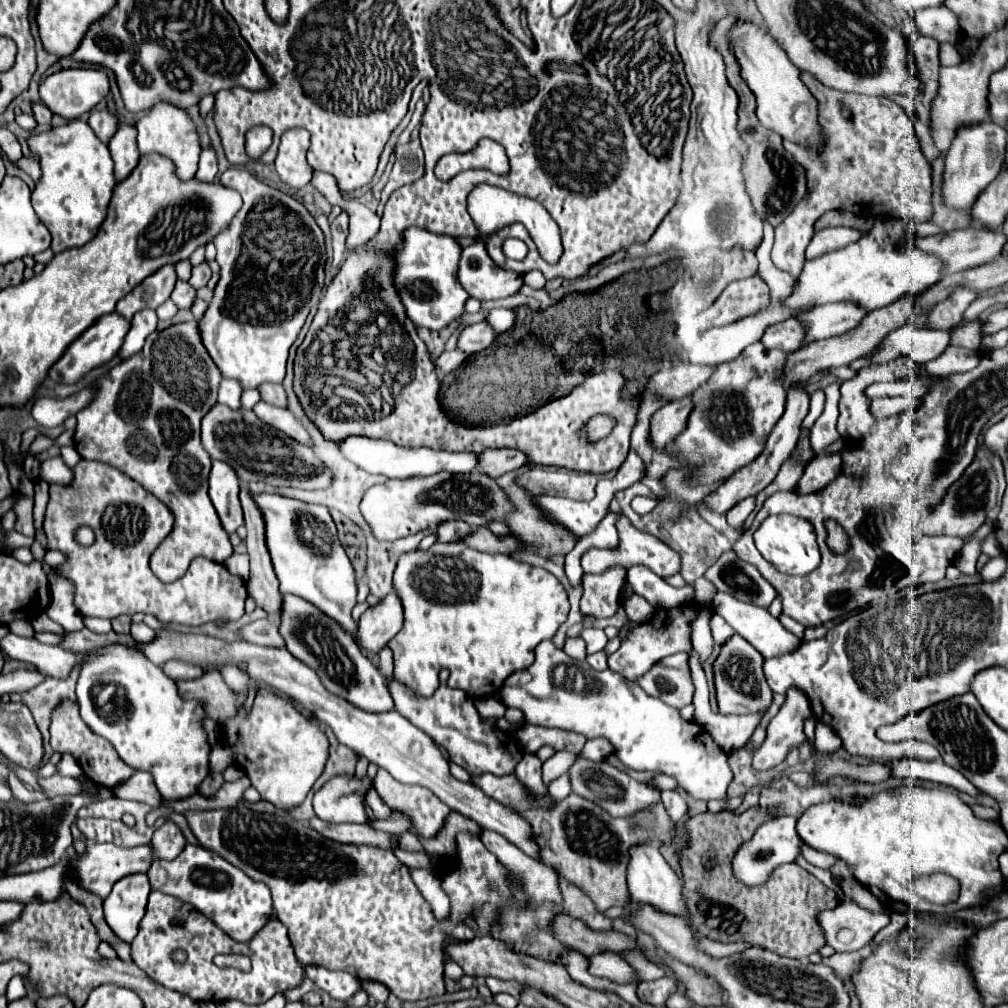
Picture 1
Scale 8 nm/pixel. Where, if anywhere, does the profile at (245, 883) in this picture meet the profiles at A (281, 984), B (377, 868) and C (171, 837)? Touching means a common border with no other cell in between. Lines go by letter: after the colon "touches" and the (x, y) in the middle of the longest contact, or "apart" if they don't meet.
A: touches (210, 918)
B: touches (243, 872)
C: touches (172, 858)

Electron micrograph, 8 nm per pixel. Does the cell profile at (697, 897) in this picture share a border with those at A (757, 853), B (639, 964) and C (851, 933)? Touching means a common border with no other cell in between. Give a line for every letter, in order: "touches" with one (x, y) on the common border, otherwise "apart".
A: touches (735, 853)
B: apart
C: touches (818, 924)

